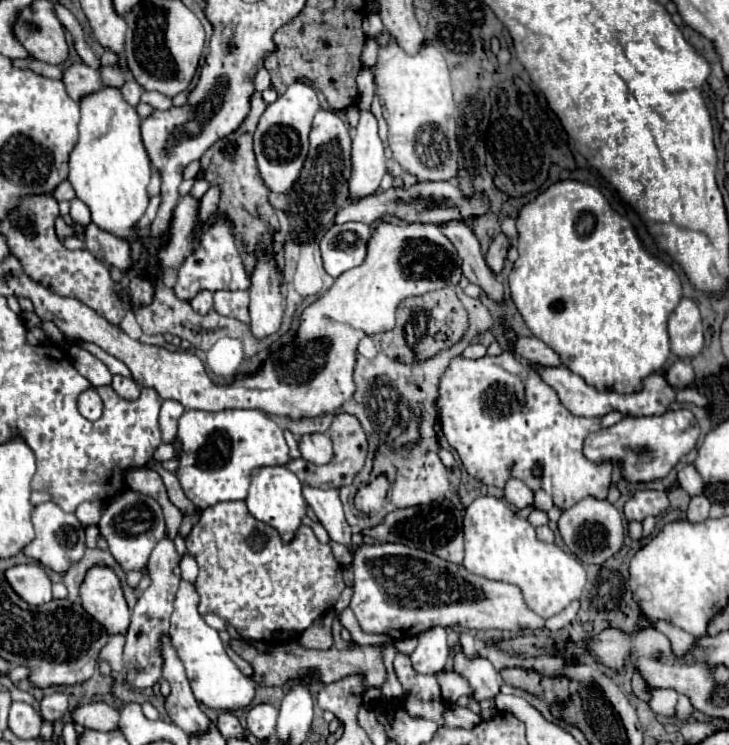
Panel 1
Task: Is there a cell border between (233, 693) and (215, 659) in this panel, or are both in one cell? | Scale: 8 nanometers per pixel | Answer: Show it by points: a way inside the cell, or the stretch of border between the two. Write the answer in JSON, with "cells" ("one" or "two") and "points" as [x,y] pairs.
{"cells":"one","points":[[218,676]]}

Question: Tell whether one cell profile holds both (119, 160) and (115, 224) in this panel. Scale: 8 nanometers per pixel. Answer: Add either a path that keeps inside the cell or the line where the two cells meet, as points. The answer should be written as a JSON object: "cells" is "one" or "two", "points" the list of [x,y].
{"cells":"one","points":[[114,205]]}

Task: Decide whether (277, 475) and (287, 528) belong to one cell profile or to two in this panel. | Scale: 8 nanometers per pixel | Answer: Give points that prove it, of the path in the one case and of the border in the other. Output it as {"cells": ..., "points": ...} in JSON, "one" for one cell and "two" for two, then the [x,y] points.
{"cells":"one","points":[[287,502]]}

